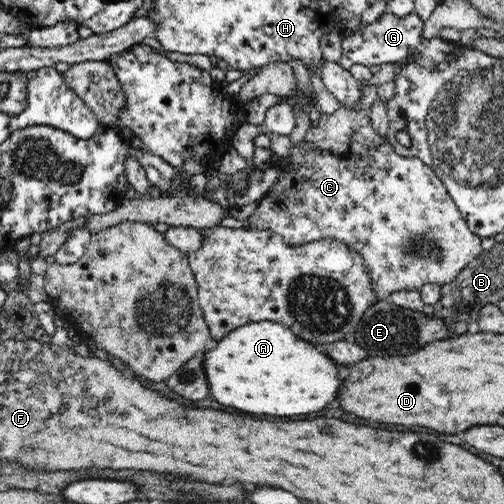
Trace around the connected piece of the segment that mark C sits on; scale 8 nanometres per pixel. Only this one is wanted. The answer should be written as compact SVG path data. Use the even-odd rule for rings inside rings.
M340 103L338 109L331 114L319 112L317 121L310 120L303 142L299 146L292 147L288 157L278 157L277 161L272 160L271 167L277 172L281 172L279 180L274 182L274 186L270 186L270 189L266 190L265 196L258 201L259 204L255 212L244 219L246 221L244 228L271 230L282 236L289 245L308 244L320 239L334 239L348 245L348 248L354 249L360 255L360 258L364 259L365 270L370 278L370 283L372 283L374 297L378 301L388 301L392 293L412 289L418 290L422 285L428 283L436 283L440 286L448 284L456 279L456 276L470 264L469 262L473 258L480 256L484 251L480 246L482 239L468 228L464 217L449 196L445 184L422 160L415 157L400 156L388 143L386 136L376 134L369 110L348 107Z

